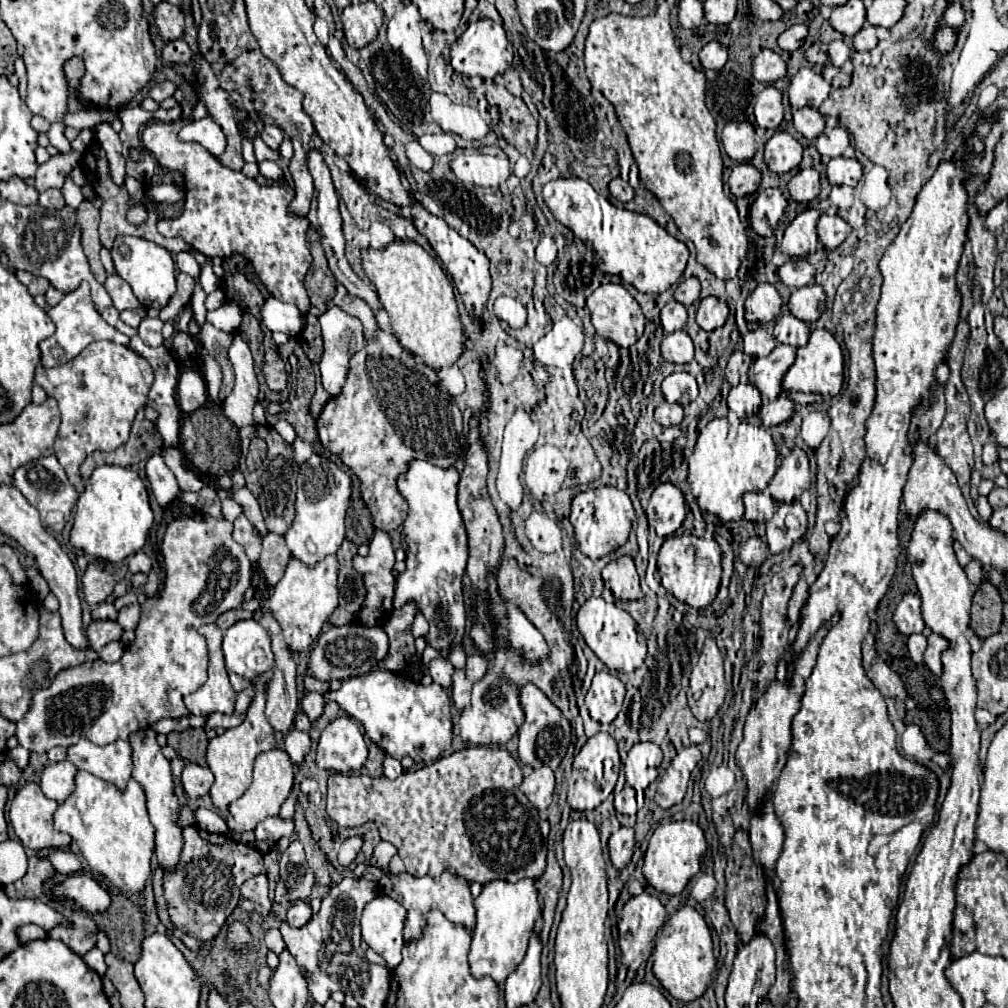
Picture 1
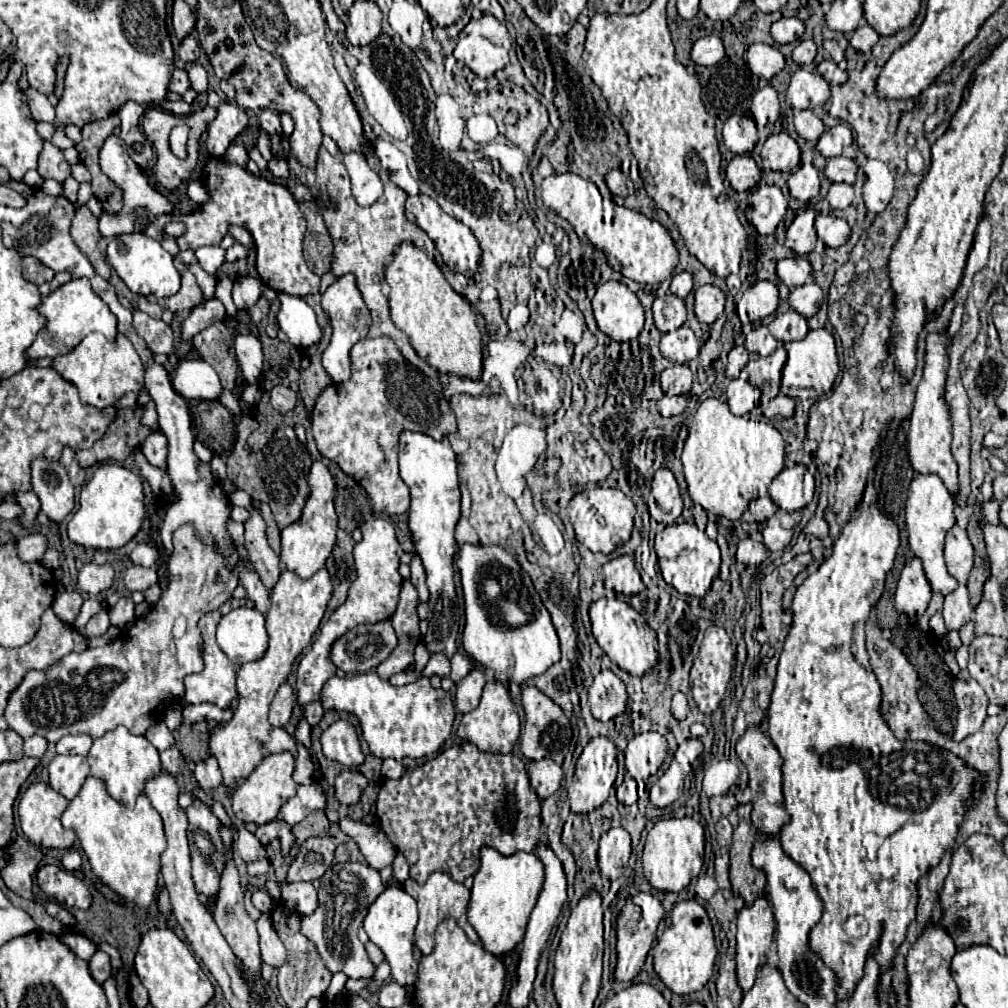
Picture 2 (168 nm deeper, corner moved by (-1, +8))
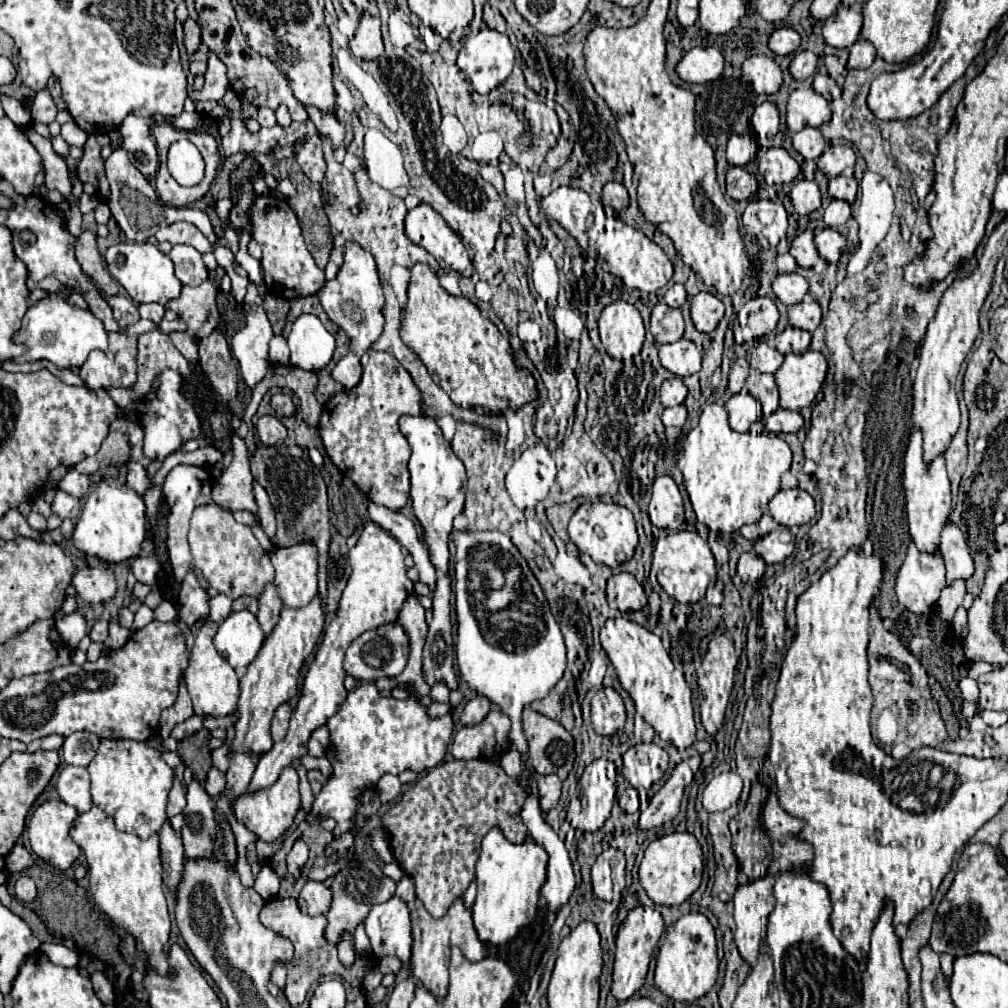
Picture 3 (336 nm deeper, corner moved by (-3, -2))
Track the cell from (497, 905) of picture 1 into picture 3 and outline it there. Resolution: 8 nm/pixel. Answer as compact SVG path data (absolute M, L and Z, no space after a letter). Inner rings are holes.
M498 828L484 836L476 864L478 896L472 906L474 928L482 942L506 944L536 918L540 888L546 882L546 866L548 854L534 842L510 844Z

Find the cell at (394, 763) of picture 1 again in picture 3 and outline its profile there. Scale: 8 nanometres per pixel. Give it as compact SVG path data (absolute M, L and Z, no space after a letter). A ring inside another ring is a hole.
M384 774L380 778L380 782L376 784L376 790L378 790L378 796L380 796L382 804L390 804L390 802L394 802L402 794L402 784L400 784L398 776Z

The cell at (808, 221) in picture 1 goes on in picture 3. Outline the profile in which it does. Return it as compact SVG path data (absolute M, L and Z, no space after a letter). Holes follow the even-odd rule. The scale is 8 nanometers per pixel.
M804 230L800 236L796 236L792 246L790 246L790 254L798 262L798 266L812 268L818 262L818 258L820 258L818 250L816 250L816 244L814 244L814 232L812 230Z

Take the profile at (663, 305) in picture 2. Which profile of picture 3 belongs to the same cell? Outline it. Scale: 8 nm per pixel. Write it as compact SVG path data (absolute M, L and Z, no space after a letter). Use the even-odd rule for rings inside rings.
M658 302L652 310L650 332L654 334L658 344L676 342L684 334L684 318L680 308L670 308L666 302Z

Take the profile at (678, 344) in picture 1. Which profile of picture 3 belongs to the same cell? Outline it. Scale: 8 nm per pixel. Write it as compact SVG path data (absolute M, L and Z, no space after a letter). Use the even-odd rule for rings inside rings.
M680 338L674 344L660 346L660 362L672 374L684 378L684 376L700 372L702 352L694 346L694 342Z

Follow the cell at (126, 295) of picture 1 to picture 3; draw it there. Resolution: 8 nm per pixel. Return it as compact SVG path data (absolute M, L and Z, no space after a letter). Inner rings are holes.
M170 332L170 340L182 352L182 356L186 360L190 360L190 362L198 360L198 344L196 344L194 336L190 336L188 332Z

